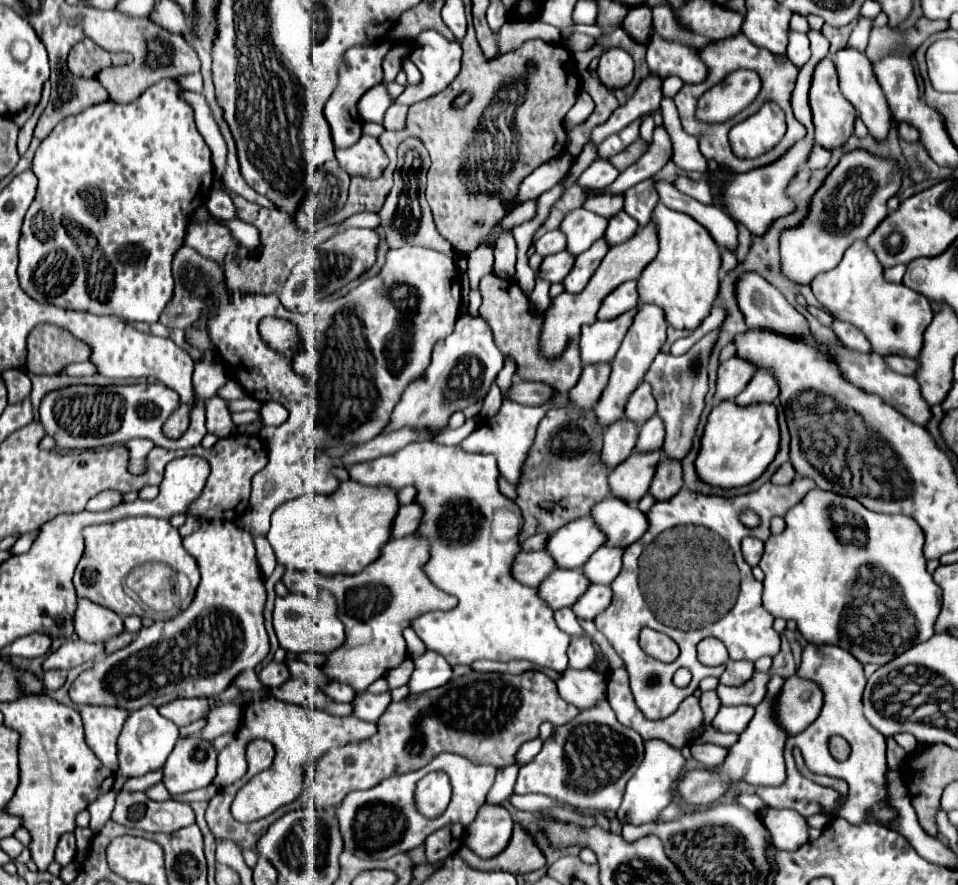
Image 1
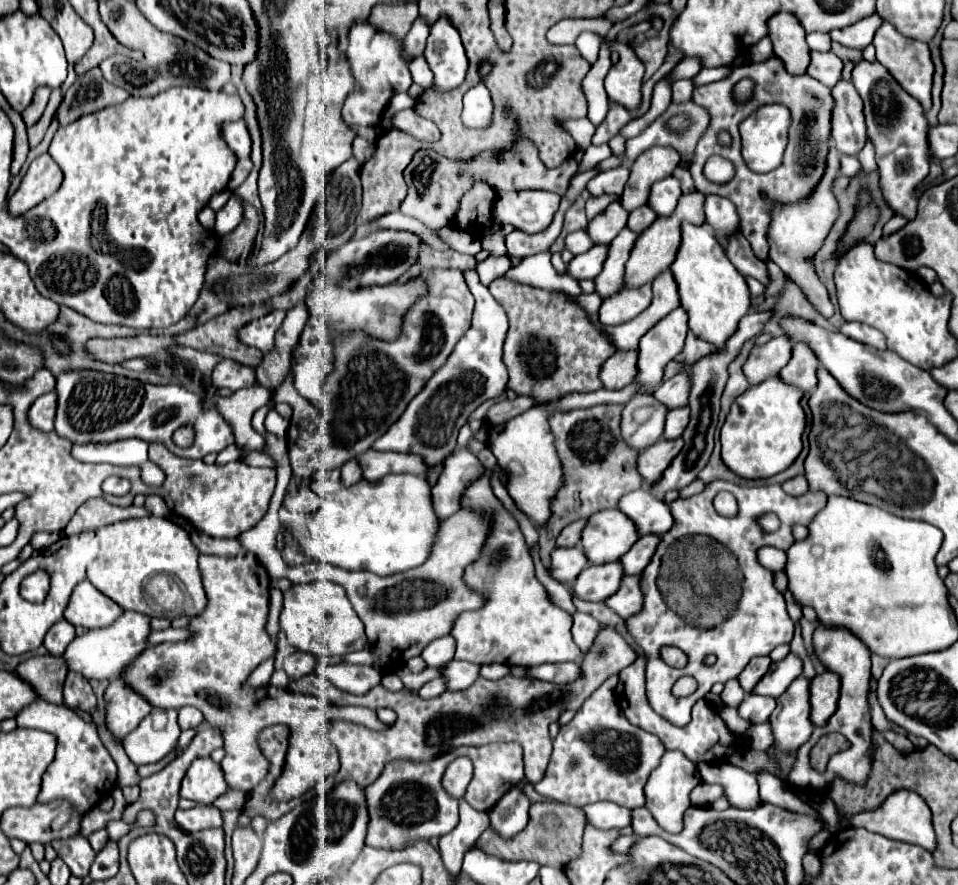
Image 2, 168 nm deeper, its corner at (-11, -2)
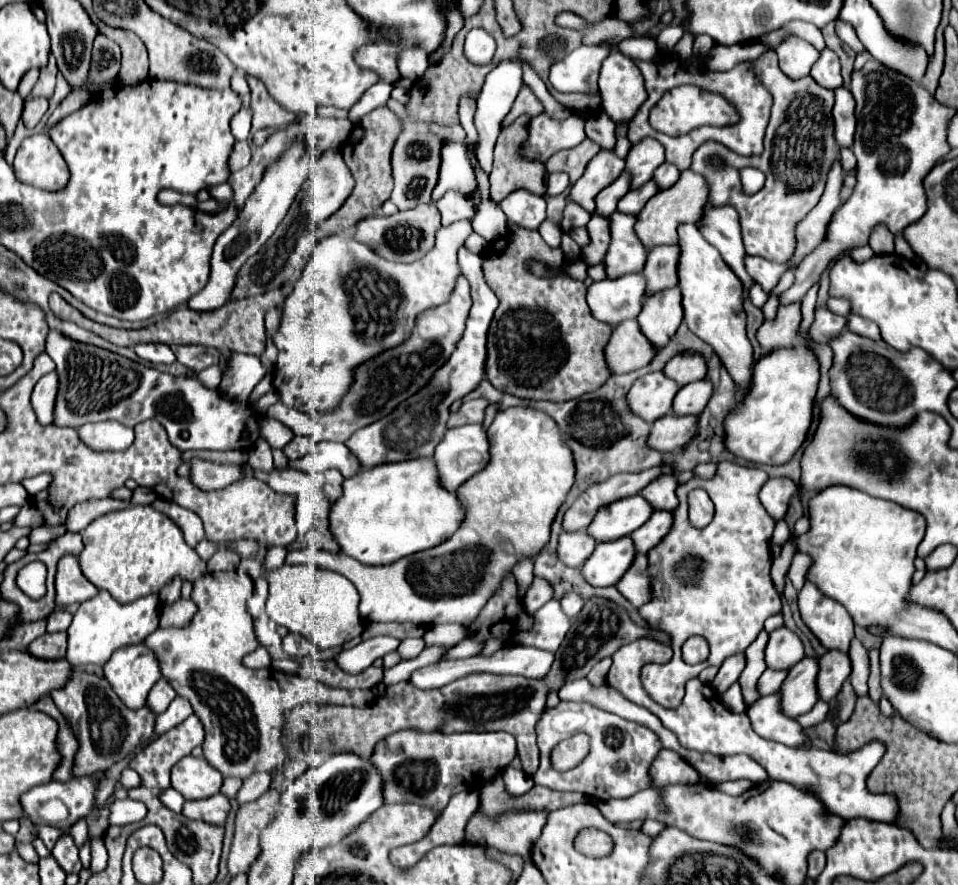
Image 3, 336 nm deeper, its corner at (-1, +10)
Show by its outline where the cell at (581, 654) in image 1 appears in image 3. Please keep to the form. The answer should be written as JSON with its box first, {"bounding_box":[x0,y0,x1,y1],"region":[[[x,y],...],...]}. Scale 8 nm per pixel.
{"bounding_box":[560,592,584,620],"region":[[[568,592],[568,594],[564,594],[564,596],[562,596],[560,604],[562,604],[562,610],[564,610],[572,620],[574,620],[574,618],[576,618],[576,614],[578,614],[578,610],[582,610],[584,600],[582,600],[578,594]]]}

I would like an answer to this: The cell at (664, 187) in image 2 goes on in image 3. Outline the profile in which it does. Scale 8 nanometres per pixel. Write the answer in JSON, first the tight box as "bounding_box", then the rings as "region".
{"bounding_box":[654,162,680,190],"region":[[[664,162],[658,170],[656,170],[656,174],[654,174],[654,180],[658,182],[658,186],[664,190],[664,188],[670,188],[670,186],[674,186],[674,182],[680,178],[680,170],[674,166],[674,164],[670,164],[670,162]]]}

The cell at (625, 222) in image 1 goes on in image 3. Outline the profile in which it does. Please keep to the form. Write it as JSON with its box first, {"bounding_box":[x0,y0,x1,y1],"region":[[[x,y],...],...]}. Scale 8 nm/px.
{"bounding_box":[618,180,658,214],"region":[[[650,180],[646,186],[642,188],[636,188],[636,190],[630,190],[630,194],[626,194],[620,202],[618,202],[618,210],[622,214],[638,214],[644,204],[658,192],[658,184],[654,180]]]}

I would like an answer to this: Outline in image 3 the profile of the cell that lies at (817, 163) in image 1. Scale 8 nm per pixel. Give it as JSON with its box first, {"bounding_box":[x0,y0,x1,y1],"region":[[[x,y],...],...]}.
{"bounding_box":[840,148,856,172],"region":[[[842,148],[840,150],[840,162],[842,162],[842,168],[846,172],[852,172],[856,168],[856,158],[854,158],[854,154],[852,154],[850,148]]]}

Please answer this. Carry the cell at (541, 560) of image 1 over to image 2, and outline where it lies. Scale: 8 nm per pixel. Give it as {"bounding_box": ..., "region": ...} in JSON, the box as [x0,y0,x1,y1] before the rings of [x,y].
{"bounding_box":[550,546,588,584],"region":[[[578,546],[572,548],[556,548],[550,554],[550,576],[562,584],[572,584],[580,570],[588,564],[584,552]]]}

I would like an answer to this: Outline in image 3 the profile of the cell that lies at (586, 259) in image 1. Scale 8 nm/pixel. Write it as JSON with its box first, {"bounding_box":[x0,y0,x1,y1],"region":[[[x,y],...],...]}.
{"bounding_box":[604,212,648,278],"region":[[[614,212],[610,216],[612,220],[612,242],[606,252],[604,264],[608,278],[620,278],[624,274],[640,274],[646,264],[648,248],[640,242],[640,238],[634,232],[636,216]]]}

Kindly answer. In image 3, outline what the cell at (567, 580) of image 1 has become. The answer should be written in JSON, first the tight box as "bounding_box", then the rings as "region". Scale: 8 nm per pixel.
{"bounding_box":[582,536,636,586],"region":[[[630,536],[600,542],[594,554],[584,562],[582,576],[592,586],[614,586],[636,558],[636,548]]]}

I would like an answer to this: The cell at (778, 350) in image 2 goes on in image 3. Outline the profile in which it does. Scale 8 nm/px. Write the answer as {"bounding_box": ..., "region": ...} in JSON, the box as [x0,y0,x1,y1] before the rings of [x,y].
{"bounding_box":[758,302,802,348],"region":[[[792,302],[778,308],[778,314],[774,320],[768,320],[758,330],[758,340],[764,348],[790,348],[798,342],[798,328],[802,322],[800,312],[802,302]]]}

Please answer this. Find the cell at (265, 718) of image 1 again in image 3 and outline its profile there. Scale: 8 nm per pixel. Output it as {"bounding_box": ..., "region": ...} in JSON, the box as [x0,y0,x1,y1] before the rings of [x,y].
{"bounding_box":[144,572,374,778],"region":[[[220,572],[220,574],[206,574],[204,578],[194,582],[192,600],[198,606],[198,612],[194,618],[182,626],[182,628],[158,628],[150,638],[146,638],[144,644],[150,646],[158,654],[158,660],[162,662],[162,676],[170,678],[174,682],[174,690],[182,698],[186,698],[194,714],[200,718],[206,730],[206,740],[202,744],[204,758],[208,764],[212,764],[216,770],[220,770],[226,776],[236,778],[248,778],[254,772],[274,772],[276,768],[284,766],[288,762],[288,752],[284,748],[284,724],[286,724],[286,712],[294,706],[310,702],[312,706],[368,706],[374,700],[372,690],[344,690],[344,688],[330,688],[322,682],[316,682],[312,678],[302,678],[297,674],[288,677],[286,682],[272,682],[270,670],[250,670],[242,666],[242,658],[248,652],[254,652],[258,648],[258,638],[254,634],[252,618],[246,610],[246,600],[252,596],[252,580],[250,576],[244,576],[240,572]]]}

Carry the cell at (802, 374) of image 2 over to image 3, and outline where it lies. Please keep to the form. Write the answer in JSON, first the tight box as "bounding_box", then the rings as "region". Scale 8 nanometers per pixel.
{"bounding_box":[810,306,846,342],"region":[[[824,306],[816,310],[816,320],[810,328],[810,334],[816,342],[832,340],[832,338],[840,336],[844,330],[846,330],[846,318],[844,316],[838,316]]]}

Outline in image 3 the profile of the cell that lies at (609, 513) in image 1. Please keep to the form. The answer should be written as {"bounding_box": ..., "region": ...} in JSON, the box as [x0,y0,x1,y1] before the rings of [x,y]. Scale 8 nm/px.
{"bounding_box":[640,472,678,510],"region":[[[672,472],[672,474],[662,474],[656,480],[652,480],[640,494],[646,500],[650,500],[650,504],[656,510],[674,510],[678,506],[676,488],[678,488],[678,478]]]}

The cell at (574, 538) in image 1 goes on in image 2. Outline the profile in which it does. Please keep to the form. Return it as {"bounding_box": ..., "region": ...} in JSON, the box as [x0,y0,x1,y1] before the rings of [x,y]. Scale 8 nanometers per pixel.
{"bounding_box":[580,510,636,564],"region":[[[600,510],[588,518],[580,548],[590,564],[608,564],[628,552],[636,538],[636,526],[620,510]]]}

